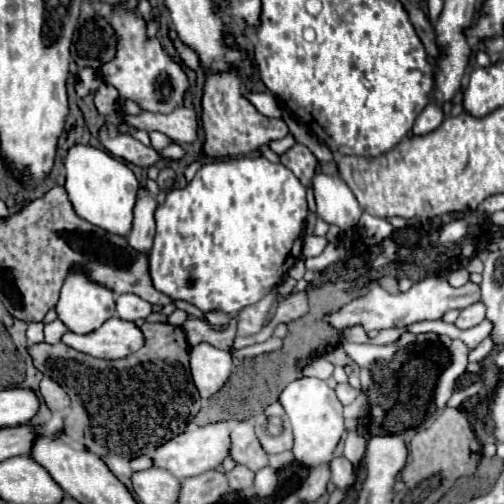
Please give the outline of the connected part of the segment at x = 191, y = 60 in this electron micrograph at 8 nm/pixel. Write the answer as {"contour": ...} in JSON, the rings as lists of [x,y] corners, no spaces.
{"contour":[[[170,31],[170,39],[174,41],[174,45],[176,45],[176,49],[178,49],[178,53],[180,53],[180,57],[182,57],[184,65],[186,65],[186,67],[190,67],[190,69],[200,71],[200,69],[202,69],[202,65],[200,65],[200,61],[198,61],[198,55],[196,55],[194,51],[190,51],[190,49],[188,49],[180,39],[178,39],[176,31]]]}

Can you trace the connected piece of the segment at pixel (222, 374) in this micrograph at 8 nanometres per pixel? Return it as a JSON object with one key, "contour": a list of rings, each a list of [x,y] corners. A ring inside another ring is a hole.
{"contour":[[[208,343],[190,349],[190,373],[202,399],[212,397],[228,381],[232,371],[232,355]]]}

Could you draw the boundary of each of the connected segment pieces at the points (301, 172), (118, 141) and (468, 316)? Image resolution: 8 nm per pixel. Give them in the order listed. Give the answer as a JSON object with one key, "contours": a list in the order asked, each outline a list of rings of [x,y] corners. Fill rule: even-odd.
{"contours":[[[[294,145],[292,149],[288,149],[282,157],[280,157],[282,165],[288,167],[290,171],[294,171],[294,175],[302,181],[302,185],[308,185],[314,171],[316,171],[316,165],[318,165],[318,159],[314,157],[314,153],[310,153],[310,149],[306,145]]],[[[118,135],[114,139],[108,139],[106,143],[102,143],[114,157],[120,157],[128,163],[134,163],[134,165],[140,165],[140,167],[152,167],[156,165],[158,161],[162,161],[162,155],[152,149],[152,147],[146,147],[142,145],[140,141],[136,141],[134,137],[130,135]]],[[[474,303],[474,305],[470,305],[470,307],[460,311],[460,315],[458,315],[454,325],[458,329],[470,329],[470,327],[482,323],[484,315],[486,315],[486,307],[482,307],[482,303]]]]}

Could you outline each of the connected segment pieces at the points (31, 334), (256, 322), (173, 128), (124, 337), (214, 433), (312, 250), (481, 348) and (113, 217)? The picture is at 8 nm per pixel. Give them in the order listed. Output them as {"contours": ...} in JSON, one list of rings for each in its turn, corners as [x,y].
{"contours":[[[[43,322],[30,323],[28,325],[28,343],[40,343],[44,341]]],[[[272,289],[266,297],[262,297],[258,303],[250,305],[250,307],[244,307],[240,313],[238,313],[238,335],[240,337],[246,337],[246,335],[256,335],[262,327],[264,327],[264,321],[266,321],[266,315],[276,299],[276,289]]],[[[176,107],[170,115],[142,111],[138,117],[124,115],[124,119],[138,129],[166,133],[176,143],[192,143],[198,137],[198,115],[190,107]]],[[[112,317],[90,335],[74,335],[68,331],[62,341],[98,359],[122,359],[144,345],[144,333],[136,323]]],[[[228,421],[212,423],[212,425],[206,425],[206,427],[194,427],[194,429],[188,429],[188,431],[180,433],[180,435],[176,435],[174,439],[166,441],[164,445],[160,445],[152,455],[152,463],[156,467],[160,467],[160,469],[170,471],[178,479],[186,479],[186,477],[206,473],[206,471],[210,471],[214,467],[220,467],[222,461],[226,459],[228,445],[230,445]]],[[[306,235],[304,239],[304,257],[316,257],[323,253],[324,247],[328,245],[326,237],[316,237],[316,235]]],[[[486,337],[478,347],[474,347],[474,349],[468,353],[468,361],[480,363],[480,361],[492,351],[492,347],[494,347],[494,343],[490,343],[490,337]]],[[[78,143],[68,149],[64,157],[64,169],[66,169],[64,189],[68,193],[74,211],[88,223],[106,227],[106,231],[114,231],[116,235],[126,235],[132,227],[134,219],[132,209],[136,203],[136,189],[138,189],[138,179],[128,169],[128,165],[124,161],[114,159],[110,153],[98,147]]]]}

